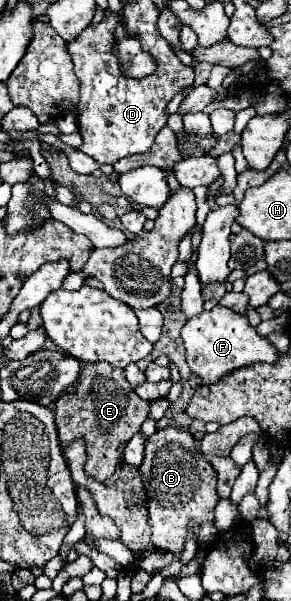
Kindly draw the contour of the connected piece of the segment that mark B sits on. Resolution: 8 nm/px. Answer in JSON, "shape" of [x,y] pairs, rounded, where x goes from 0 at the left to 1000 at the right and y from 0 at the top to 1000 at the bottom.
{"shape":[[[564,712],[536,715],[509,732],[502,732],[502,752],[495,765],[474,779],[474,789],[488,792],[488,805],[502,815],[502,832],[509,832],[509,872],[522,879],[522,908],[550,918],[591,918],[619,922],[632,915],[632,892],[646,882],[646,869],[667,865],[674,872],[735,865],[735,845],[749,839],[749,822],[742,822],[742,799],[735,799],[735,782],[722,779],[722,769],[694,752],[680,752],[674,732],[660,729],[653,719],[612,715],[612,712]]]}

